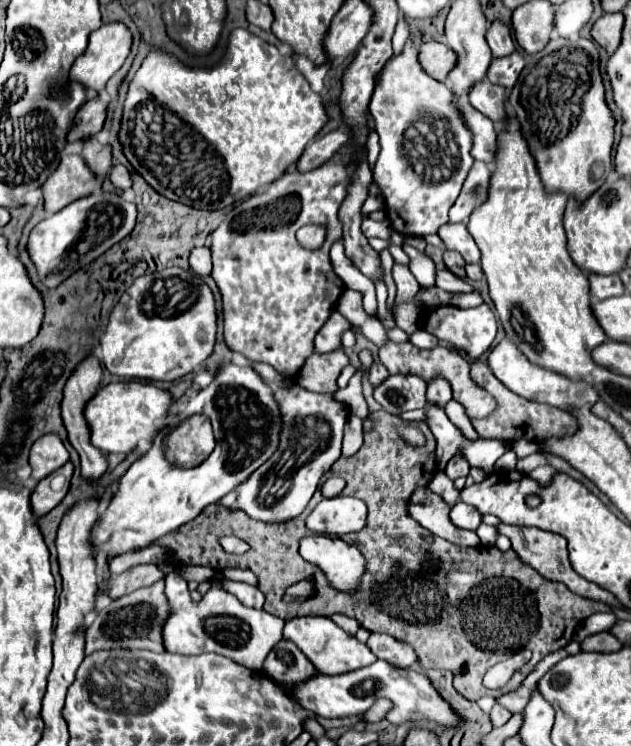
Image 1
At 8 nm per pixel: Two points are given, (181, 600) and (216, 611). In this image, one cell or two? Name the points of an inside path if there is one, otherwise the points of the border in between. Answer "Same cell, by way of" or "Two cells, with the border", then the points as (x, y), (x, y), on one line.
Same cell, by way of (203, 611)

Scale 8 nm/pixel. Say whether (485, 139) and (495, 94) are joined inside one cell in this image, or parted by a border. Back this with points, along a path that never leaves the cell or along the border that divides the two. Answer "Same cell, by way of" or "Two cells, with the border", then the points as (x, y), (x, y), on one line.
Two cells, with the border (465, 99), (477, 111), (491, 119), (496, 126)

